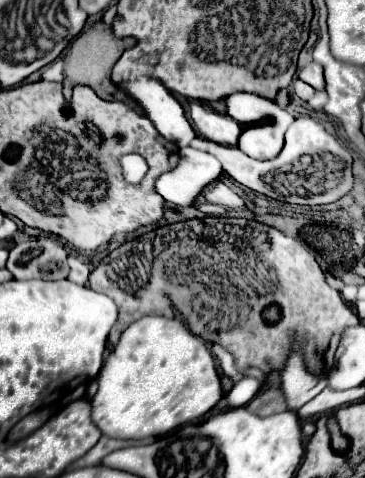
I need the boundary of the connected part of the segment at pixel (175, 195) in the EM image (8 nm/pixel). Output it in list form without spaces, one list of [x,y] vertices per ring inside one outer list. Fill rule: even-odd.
[[[183,148],[179,164],[157,178],[157,192],[177,206],[191,206],[197,194],[217,180],[223,172],[221,162],[209,152],[197,148]]]

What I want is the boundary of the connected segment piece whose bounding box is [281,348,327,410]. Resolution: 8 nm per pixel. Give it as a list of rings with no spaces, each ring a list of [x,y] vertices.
[[[295,348],[287,366],[281,370],[281,390],[287,398],[287,406],[291,410],[301,408],[309,400],[313,400],[325,386],[327,386],[327,378],[309,374],[299,350]]]

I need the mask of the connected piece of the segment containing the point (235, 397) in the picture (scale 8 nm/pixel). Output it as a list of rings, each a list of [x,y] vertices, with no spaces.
[[[245,377],[237,382],[229,393],[227,399],[231,408],[237,408],[237,406],[245,406],[253,400],[255,394],[257,395],[261,390],[263,384],[258,379],[253,377]]]

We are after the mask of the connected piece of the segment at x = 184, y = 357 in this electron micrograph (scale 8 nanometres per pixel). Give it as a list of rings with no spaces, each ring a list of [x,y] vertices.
[[[143,316],[133,322],[105,358],[97,382],[99,388],[91,400],[93,422],[105,436],[121,440],[139,440],[169,434],[187,422],[203,418],[223,398],[221,376],[215,368],[215,358],[205,340],[195,336],[181,320],[169,320],[163,316]]]

